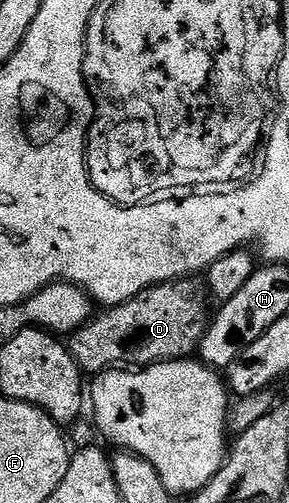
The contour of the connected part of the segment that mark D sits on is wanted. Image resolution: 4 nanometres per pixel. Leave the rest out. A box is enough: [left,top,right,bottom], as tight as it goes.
[69,279,209,375]

